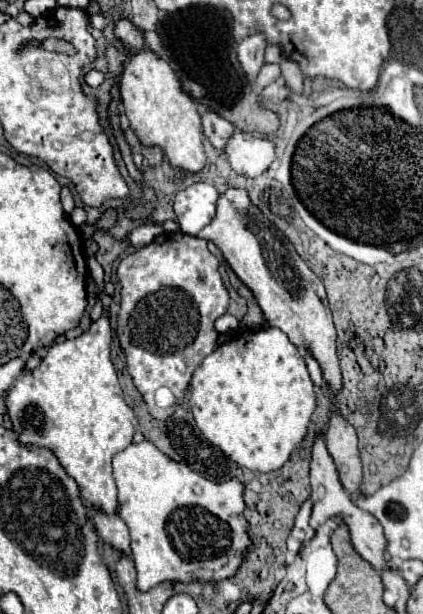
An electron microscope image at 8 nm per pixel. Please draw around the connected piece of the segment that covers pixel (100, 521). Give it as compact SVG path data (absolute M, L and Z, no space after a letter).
M94 508L94 514L92 514L92 522L96 526L96 532L98 536L110 544L112 548L116 548L118 552L122 552L126 558L132 558L132 552L130 552L130 534L128 534L128 526L120 520L118 514L112 514L112 516L106 516L102 514L98 508Z

